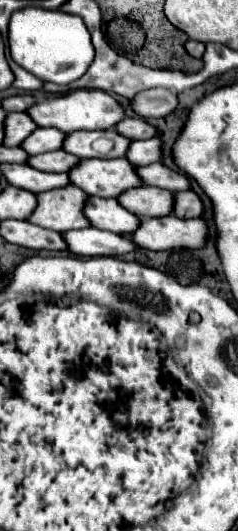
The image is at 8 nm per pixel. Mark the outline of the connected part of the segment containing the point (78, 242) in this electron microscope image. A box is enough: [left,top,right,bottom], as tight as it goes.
[63,228,137,256]

